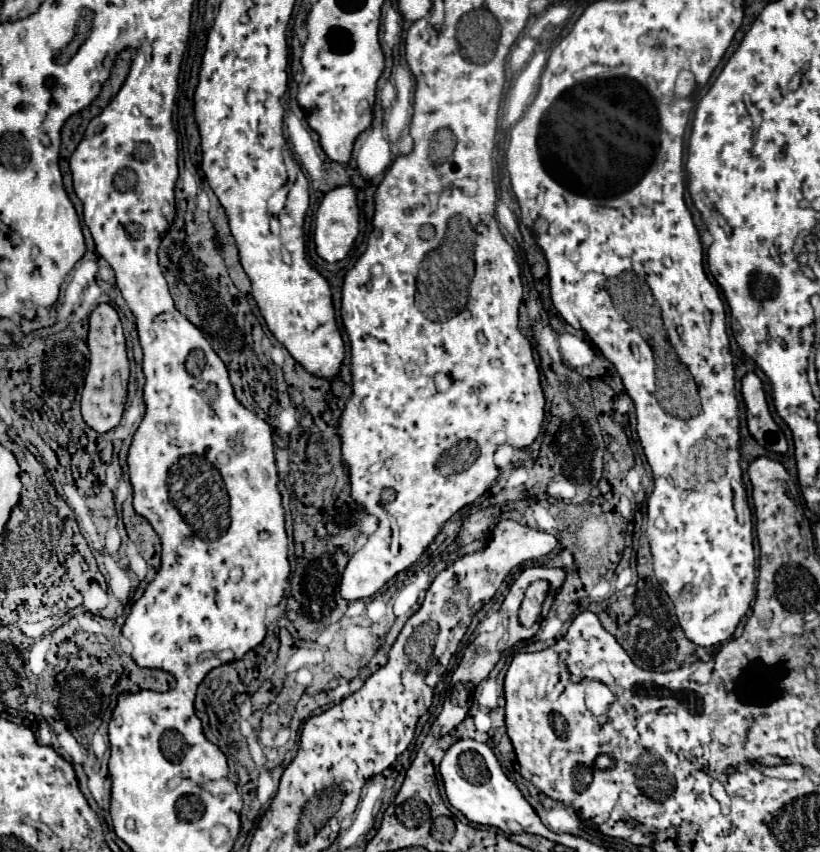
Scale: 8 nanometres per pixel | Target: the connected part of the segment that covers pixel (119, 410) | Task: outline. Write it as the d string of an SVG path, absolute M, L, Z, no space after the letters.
M109 303L97 305L89 321L91 329L87 345L91 355L89 355L89 373L85 377L85 387L81 395L81 415L93 431L107 433L119 425L123 415L123 407L127 401L127 383L129 383L129 359L119 315Z

